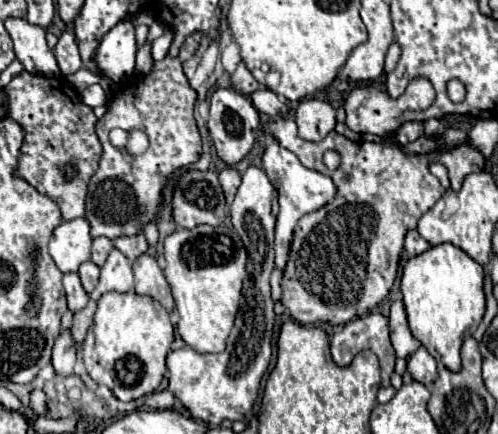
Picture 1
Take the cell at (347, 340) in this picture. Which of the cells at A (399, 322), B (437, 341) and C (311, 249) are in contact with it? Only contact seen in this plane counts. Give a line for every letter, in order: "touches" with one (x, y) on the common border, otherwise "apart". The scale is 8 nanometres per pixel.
A: touches (390, 339)
B: apart
C: touches (357, 317)

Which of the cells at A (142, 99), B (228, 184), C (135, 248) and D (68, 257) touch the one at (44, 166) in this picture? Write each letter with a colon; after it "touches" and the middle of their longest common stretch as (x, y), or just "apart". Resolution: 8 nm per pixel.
A: touches (97, 168)
B: apart
C: apart
D: touches (74, 219)

